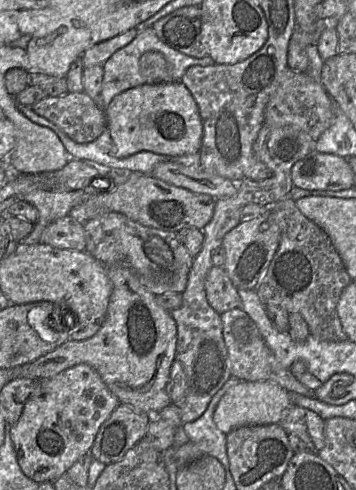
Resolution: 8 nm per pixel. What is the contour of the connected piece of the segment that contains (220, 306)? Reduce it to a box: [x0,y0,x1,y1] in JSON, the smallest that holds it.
[205,266,241,314]

